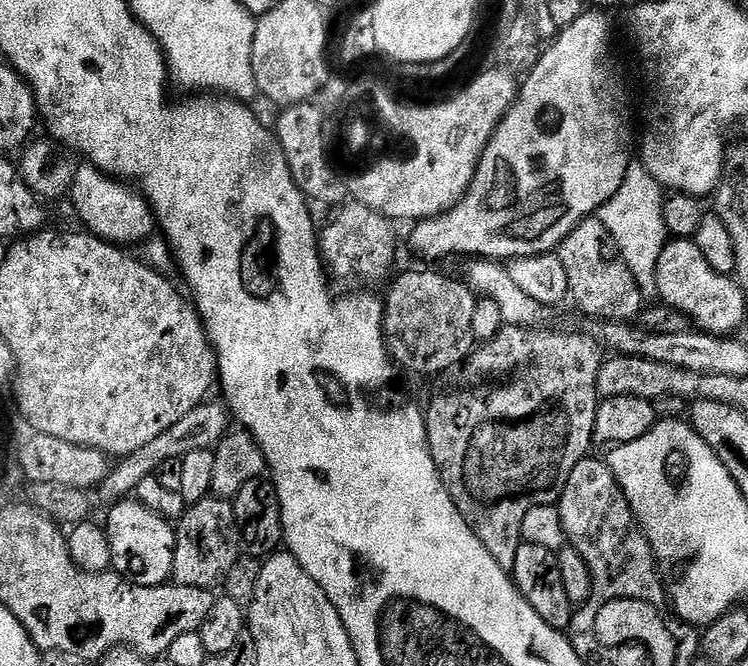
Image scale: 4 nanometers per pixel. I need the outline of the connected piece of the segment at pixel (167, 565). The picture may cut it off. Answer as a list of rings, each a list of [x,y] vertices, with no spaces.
[[[135,498],[117,500],[109,508],[112,509],[108,512],[106,535],[115,575],[147,588],[169,583],[172,575],[172,552],[176,548],[173,525]]]

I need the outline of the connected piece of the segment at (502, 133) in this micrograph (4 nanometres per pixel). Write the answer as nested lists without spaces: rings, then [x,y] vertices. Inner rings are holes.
[[[581,11],[563,25],[564,28],[552,40],[552,45],[536,60],[536,65],[528,72],[520,93],[515,93],[508,111],[501,117],[492,130],[492,136],[483,146],[480,158],[476,162],[476,173],[467,192],[456,201],[453,208],[443,212],[441,216],[429,216],[427,220],[419,221],[412,232],[412,244],[424,256],[448,256],[451,252],[465,252],[468,258],[487,258],[493,262],[507,262],[520,257],[539,256],[551,253],[564,239],[565,229],[571,230],[581,220],[591,217],[600,205],[607,202],[608,197],[617,189],[618,181],[626,168],[624,159],[628,156],[628,108],[620,101],[620,92],[616,89],[616,80],[612,77],[612,68],[608,65],[608,20],[603,11]],[[564,220],[565,229],[560,229]]]

